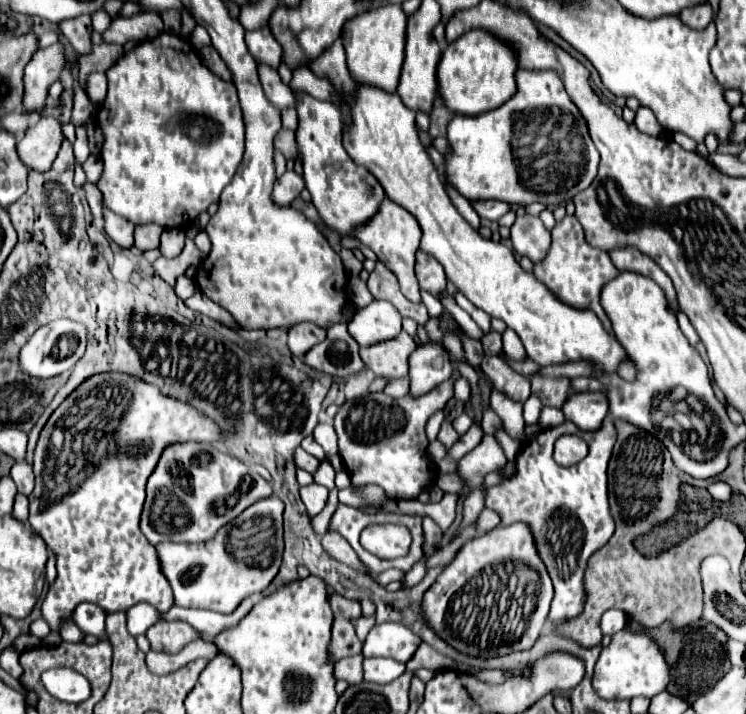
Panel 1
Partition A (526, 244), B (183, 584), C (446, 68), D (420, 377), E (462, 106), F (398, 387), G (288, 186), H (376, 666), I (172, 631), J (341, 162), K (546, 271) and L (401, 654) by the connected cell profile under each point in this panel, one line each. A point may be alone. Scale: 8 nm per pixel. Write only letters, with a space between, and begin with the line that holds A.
A
B
C E
D
F
G
H
I
J
K
L

